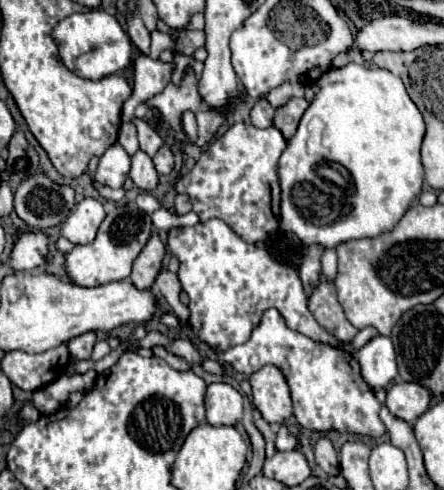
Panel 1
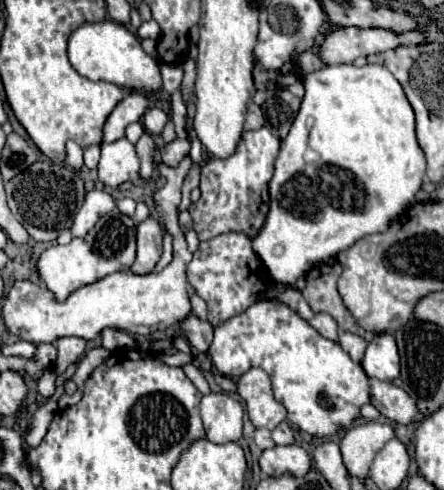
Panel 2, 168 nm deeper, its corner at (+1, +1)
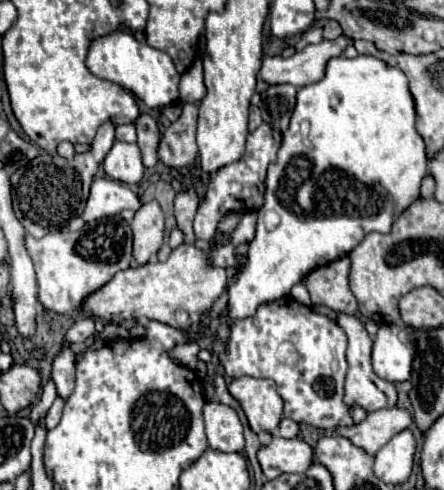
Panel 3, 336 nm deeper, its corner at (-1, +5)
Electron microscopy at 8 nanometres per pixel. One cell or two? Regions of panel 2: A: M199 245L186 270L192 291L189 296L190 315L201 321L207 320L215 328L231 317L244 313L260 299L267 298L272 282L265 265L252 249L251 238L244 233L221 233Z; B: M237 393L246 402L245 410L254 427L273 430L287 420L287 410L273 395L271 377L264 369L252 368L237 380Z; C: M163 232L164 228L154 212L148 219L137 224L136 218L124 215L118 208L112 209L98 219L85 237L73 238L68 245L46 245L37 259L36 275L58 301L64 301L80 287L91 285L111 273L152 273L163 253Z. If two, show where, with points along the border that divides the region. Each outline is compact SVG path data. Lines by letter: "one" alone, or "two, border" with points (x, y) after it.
A: two, border (192, 292), (195, 292), (205, 302), (207, 306), (207, 319)
B: one
C: two, border (138, 224), (136, 228), (136, 255), (129, 267), (130, 270)

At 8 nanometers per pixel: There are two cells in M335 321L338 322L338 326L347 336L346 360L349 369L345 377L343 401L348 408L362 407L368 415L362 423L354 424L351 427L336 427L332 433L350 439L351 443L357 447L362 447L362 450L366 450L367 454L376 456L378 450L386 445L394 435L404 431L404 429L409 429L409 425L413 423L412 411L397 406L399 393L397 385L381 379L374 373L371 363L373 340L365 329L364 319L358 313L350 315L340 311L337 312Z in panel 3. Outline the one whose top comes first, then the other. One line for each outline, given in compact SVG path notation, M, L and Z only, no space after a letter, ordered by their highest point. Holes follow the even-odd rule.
M337 312L335 319L338 326L346 333L347 336L347 353L346 360L348 362L348 372L345 377L345 395L344 403L348 408L362 407L366 413L372 413L377 409L397 406L397 398L399 389L397 385L390 383L374 373L371 363L371 352L373 340L369 337L367 329L365 329L364 319L359 314L350 315Z
M387 406L368 413L362 423L354 424L351 427L336 427L332 433L350 439L351 443L362 447L367 454L376 456L381 447L386 445L397 433L409 429L411 423L413 423L412 411L399 406Z

